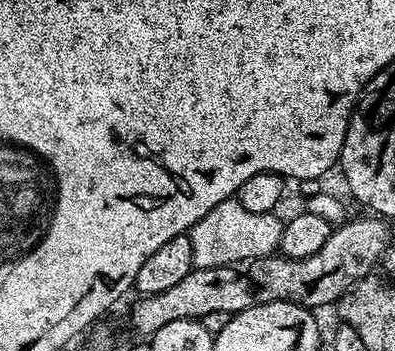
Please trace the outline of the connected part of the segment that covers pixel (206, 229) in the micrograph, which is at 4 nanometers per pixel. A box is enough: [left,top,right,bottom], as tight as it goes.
[189,198,285,268]

